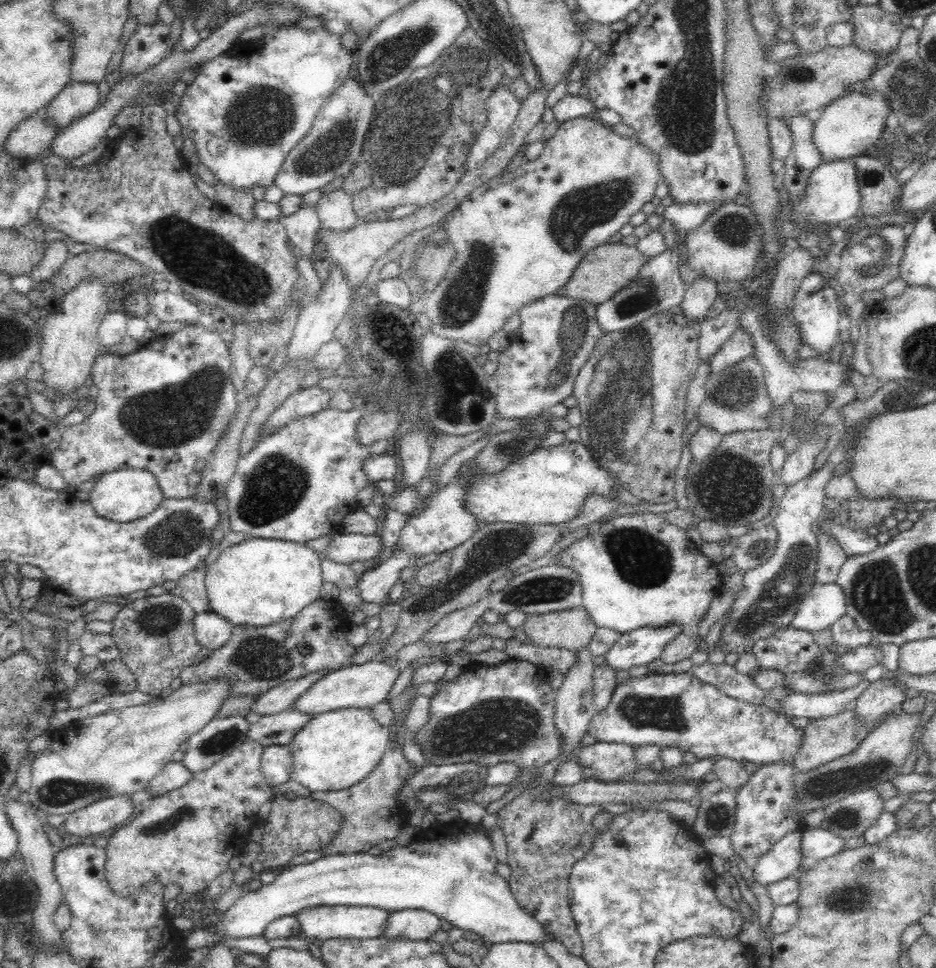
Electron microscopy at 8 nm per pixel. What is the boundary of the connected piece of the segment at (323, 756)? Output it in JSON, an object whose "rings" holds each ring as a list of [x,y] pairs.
{"rings":[[[342,708],[314,715],[288,742],[286,746],[265,746],[260,770],[266,782],[274,788],[288,779],[296,780],[310,792],[338,791],[365,779],[376,768],[389,744],[389,727],[383,727],[368,708]]]}

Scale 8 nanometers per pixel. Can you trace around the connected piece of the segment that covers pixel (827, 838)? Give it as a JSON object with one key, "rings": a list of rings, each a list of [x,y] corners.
{"rings":[[[820,827],[805,828],[800,840],[800,855],[807,863],[821,861],[842,851],[844,839]]]}

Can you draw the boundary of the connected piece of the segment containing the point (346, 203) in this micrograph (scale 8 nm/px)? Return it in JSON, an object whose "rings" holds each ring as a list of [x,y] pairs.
{"rings":[[[342,188],[324,191],[315,206],[321,226],[332,232],[350,230],[358,223],[352,199]]]}

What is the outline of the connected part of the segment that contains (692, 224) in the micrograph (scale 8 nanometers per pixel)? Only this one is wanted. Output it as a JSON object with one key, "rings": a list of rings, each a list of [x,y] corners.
{"rings":[[[672,203],[664,206],[663,217],[672,221],[673,226],[686,238],[686,234],[702,225],[716,207],[714,203]]]}

